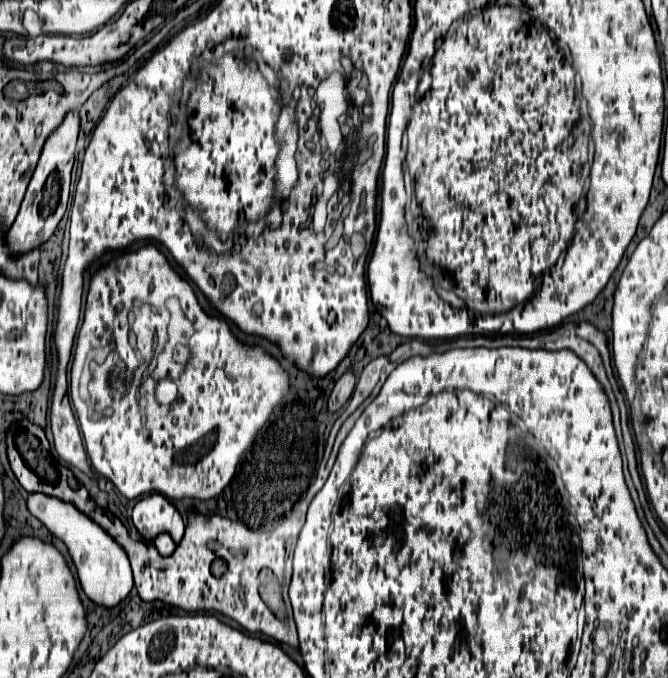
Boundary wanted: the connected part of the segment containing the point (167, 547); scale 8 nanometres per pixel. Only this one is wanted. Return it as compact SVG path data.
M160 534L160 536L154 540L154 546L158 548L160 554L172 554L174 548L176 548L176 544L174 544L174 540L172 540L170 534Z

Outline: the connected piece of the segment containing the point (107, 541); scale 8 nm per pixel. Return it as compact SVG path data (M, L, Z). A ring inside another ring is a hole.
M32 494L28 498L30 512L50 530L52 536L60 538L68 554L76 566L78 582L84 590L84 594L98 606L114 608L118 606L132 590L132 570L128 562L126 550L110 536L106 534L96 522L92 522L86 514L80 514L76 506L68 506L68 502L60 502L58 498L48 498L46 494Z

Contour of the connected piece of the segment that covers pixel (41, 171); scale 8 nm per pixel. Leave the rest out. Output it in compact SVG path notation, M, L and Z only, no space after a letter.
M70 110L64 116L62 124L46 138L38 166L34 170L34 176L32 176L28 190L26 190L26 196L22 200L22 208L20 208L14 224L8 230L8 248L14 254L24 254L32 248L38 248L42 242L46 242L54 234L58 222L62 220L66 206L68 206L68 198L70 198L72 168L76 162L74 154L76 154L78 134L80 134L80 112Z

